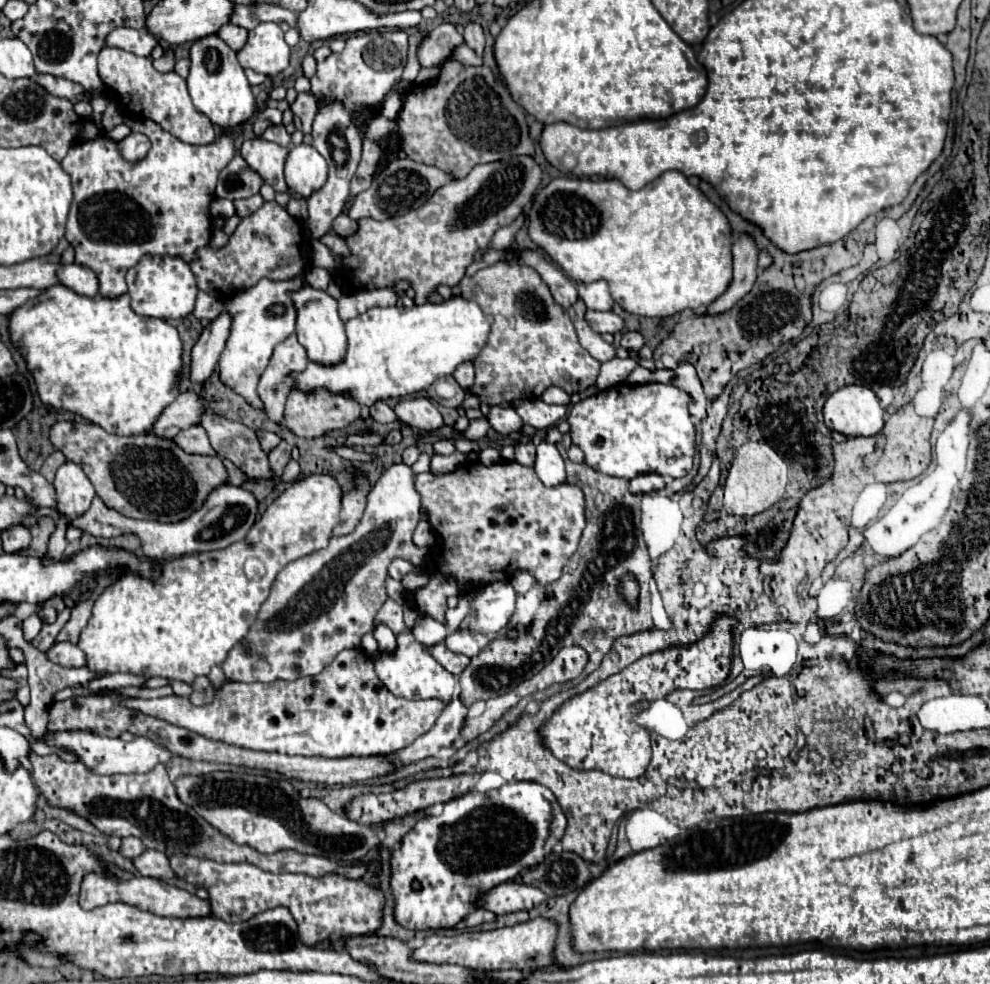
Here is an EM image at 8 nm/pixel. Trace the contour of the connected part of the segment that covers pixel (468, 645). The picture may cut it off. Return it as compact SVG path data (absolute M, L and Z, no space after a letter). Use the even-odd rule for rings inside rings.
M456 631L449 634L445 639L445 644L450 651L462 653L468 657L478 655L488 643L492 641L490 635L484 633L472 633L472 631Z

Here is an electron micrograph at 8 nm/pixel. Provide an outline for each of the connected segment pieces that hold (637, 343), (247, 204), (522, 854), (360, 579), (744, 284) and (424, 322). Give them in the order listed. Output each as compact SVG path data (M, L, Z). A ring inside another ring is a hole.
M628 331L628 333L622 335L620 345L622 345L624 349L636 349L636 351L638 351L638 349L644 345L644 337L642 337L638 331Z
M254 195L250 199L240 199L234 205L236 205L236 213L240 217L246 217L246 215L252 215L254 211L258 211L258 207L262 207L262 203L264 203L262 195Z
M510 781L510 783L504 783L502 787L490 789L486 793L466 793L466 795L454 799L454 801L448 801L444 805L444 811L438 817L430 815L430 817L420 819L414 825L414 829L410 829L406 833L406 837L402 839L402 843L392 851L392 881L390 881L390 885L392 885L392 893L396 897L396 921L402 927L406 927L406 929L430 929L430 931L452 929L464 915L468 915L470 911L474 911L474 899L480 893L492 889L494 885L498 885L502 881L514 881L524 867L532 867L532 865L540 863L552 851L552 847L560 841L560 837L564 833L564 827L566 827L566 817L562 815L562 811L558 811L558 807L554 807L554 801L556 799L550 793L550 789L544 787L544 785L540 785L540 783L534 783L534 781ZM414 881L420 881L420 885L422 885L418 891L412 887Z
M394 463L376 481L368 495L366 511L356 529L342 537L332 537L326 549L310 553L298 561L288 563L276 577L268 599L262 603L260 613L250 627L248 635L228 653L222 661L222 671L228 681L278 681L318 675L342 649L354 649L360 645L360 637L372 629L374 617L386 595L386 573L392 559L402 557L416 567L426 565L430 549L420 549L412 543L412 533L420 521L420 495L414 487L414 471L406 463Z
M736 235L732 255L734 255L734 279L732 279L728 291L722 297L718 297L714 303L708 305L706 311L710 315L728 311L738 299L742 299L742 295L746 295L752 289L752 285L756 281L758 247L756 247L754 239L750 239L750 235Z
M454 295L454 297L450 297L450 299L442 301L442 303L414 305L412 309L406 309L406 307L372 307L372 309L360 313L358 317L354 317L354 319L350 319L350 321L346 323L346 335L348 335L348 353L346 353L344 363L334 365L334 367L324 367L324 365L318 365L318 363L308 363L308 367L306 367L302 373L296 373L294 379L296 379L296 383L298 383L298 387L300 387L302 391L310 391L310 389L314 389L314 387L326 387L326 389L332 391L332 393L350 391L352 397L354 397L358 403L370 407L372 403L376 403L376 401L380 401L380 399L388 399L388 397L398 399L398 397L404 397L404 395L410 395L410 393L424 391L424 389L428 389L436 379L446 377L446 375L452 375L462 363L474 361L474 359L480 355L480 351L486 347L486 339L488 339L488 335L490 335L490 315L486 315L486 313L478 307L478 303L468 301L468 299L462 299L460 295Z

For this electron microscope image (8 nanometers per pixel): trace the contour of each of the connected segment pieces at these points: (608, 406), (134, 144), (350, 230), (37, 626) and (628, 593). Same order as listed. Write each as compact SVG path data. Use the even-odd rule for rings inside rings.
M620 383L576 403L568 415L572 443L578 445L592 469L632 479L642 473L684 477L692 469L696 431L688 413L690 395L674 385Z
M130 133L118 145L120 145L120 153L122 153L124 159L138 161L138 159L142 159L148 153L150 139L146 135L142 135L142 133Z
M342 213L342 215L338 215L338 219L334 219L332 231L346 239L346 237L350 237L350 235L354 235L358 231L358 221L354 221L354 219L350 219L348 215Z
M30 615L30 617L24 621L24 639L26 639L28 643L32 643L34 637L40 633L40 629L42 629L40 617L38 617L38 615Z
M624 577L622 579L622 583L620 583L620 587L622 587L622 593L624 593L624 597L634 605L636 603L636 597L638 597L638 585L636 585L636 581L634 581L634 577Z

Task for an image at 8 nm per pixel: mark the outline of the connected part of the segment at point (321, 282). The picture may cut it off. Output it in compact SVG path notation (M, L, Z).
M310 267L310 269L306 271L306 283L308 283L310 287L322 289L322 291L328 287L330 277L332 277L332 275L330 275L326 269L320 269L320 267Z

